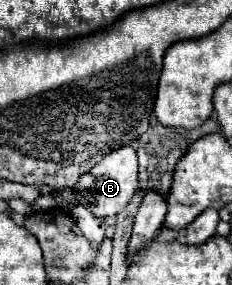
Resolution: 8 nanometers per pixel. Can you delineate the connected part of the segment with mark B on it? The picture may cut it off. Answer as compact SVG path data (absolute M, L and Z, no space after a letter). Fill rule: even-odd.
M128 145L128 147L120 147L112 153L108 153L98 165L94 165L88 173L84 173L78 183L76 183L76 201L80 205L84 205L86 209L90 209L96 217L112 217L118 215L128 201L132 199L132 195L138 189L138 159L136 159L136 151Z

